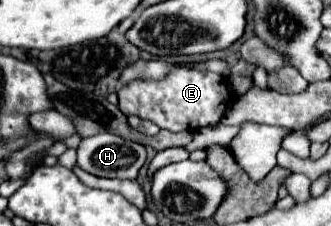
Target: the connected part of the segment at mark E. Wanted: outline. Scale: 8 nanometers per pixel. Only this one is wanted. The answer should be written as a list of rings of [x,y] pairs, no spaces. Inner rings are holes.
[[[174,63],[170,71],[160,81],[142,81],[126,83],[118,87],[118,109],[124,115],[138,115],[142,119],[154,121],[160,129],[168,131],[196,131],[208,125],[216,125],[228,103],[232,101],[228,93],[228,83],[222,75],[214,75],[212,71],[200,71],[192,63]]]

